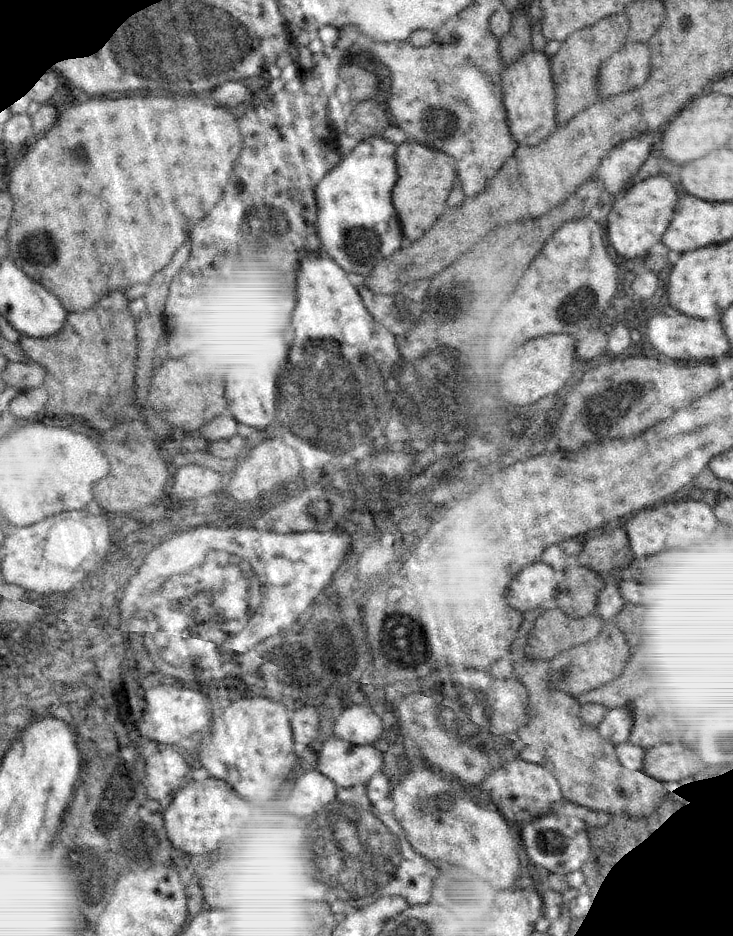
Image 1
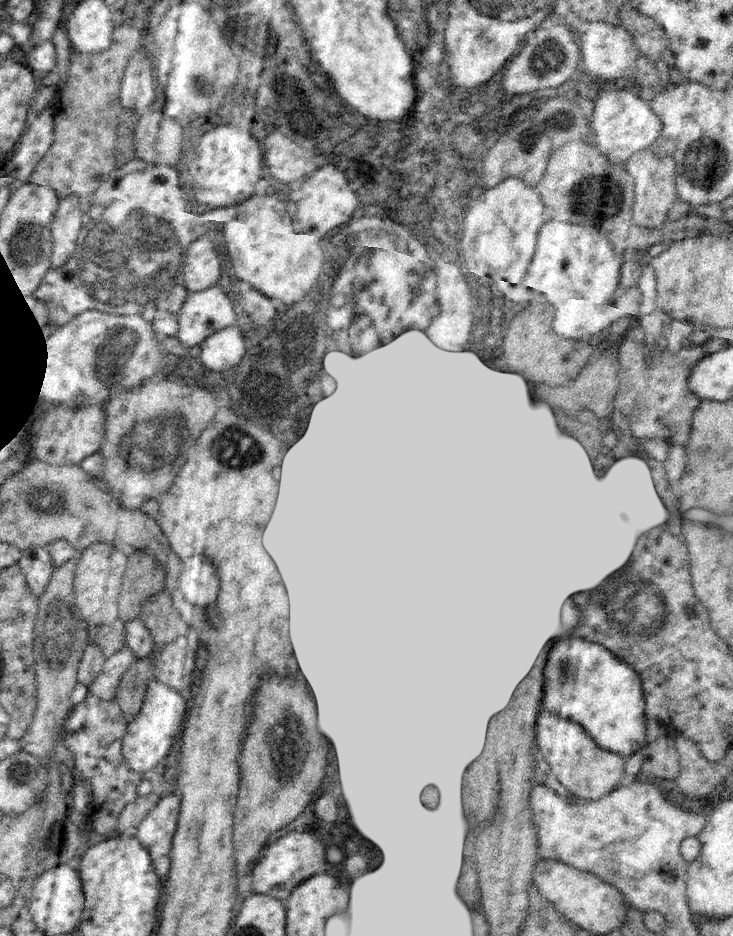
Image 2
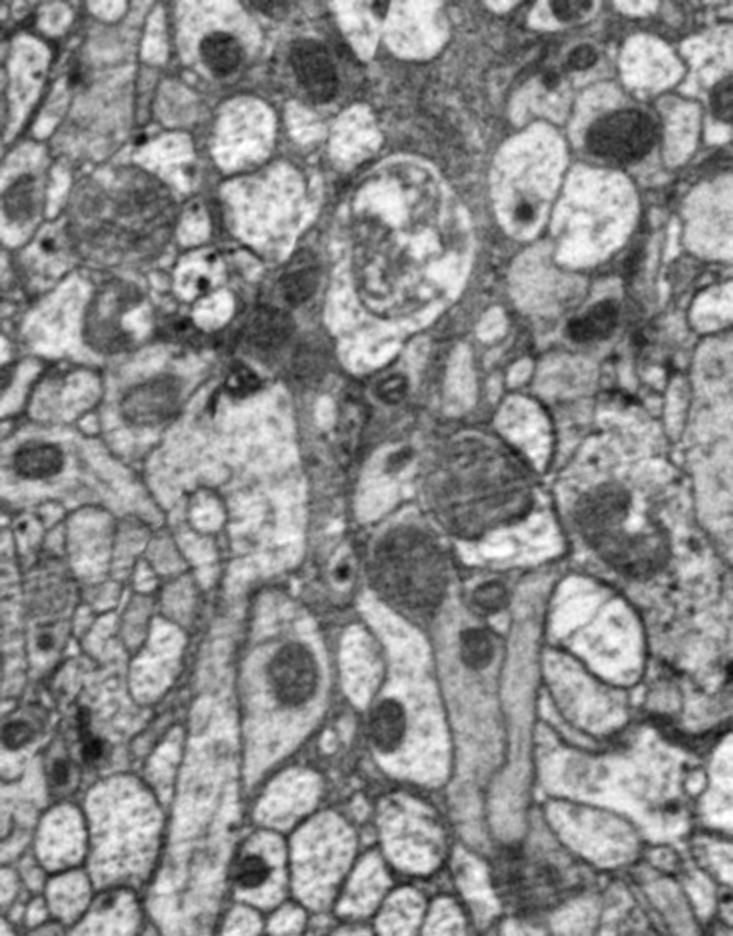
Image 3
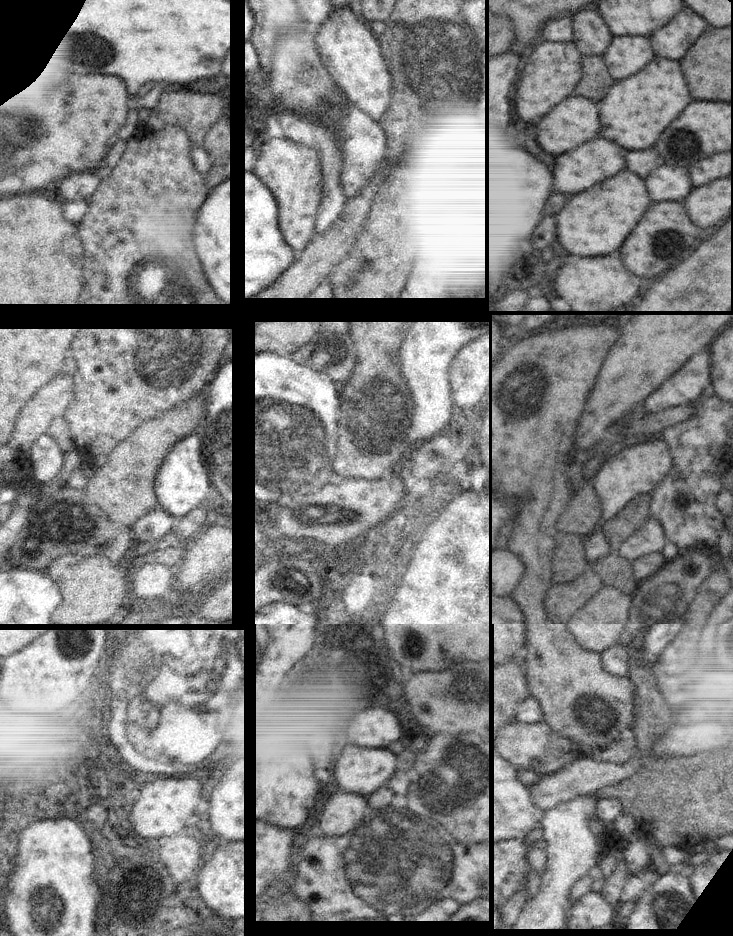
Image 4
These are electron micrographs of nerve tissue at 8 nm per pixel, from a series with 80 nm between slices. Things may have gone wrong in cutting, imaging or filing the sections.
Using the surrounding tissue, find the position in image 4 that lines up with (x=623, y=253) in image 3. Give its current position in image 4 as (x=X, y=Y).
(x=0, y=566)

